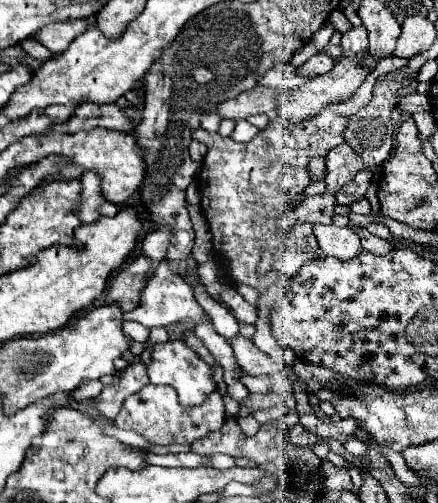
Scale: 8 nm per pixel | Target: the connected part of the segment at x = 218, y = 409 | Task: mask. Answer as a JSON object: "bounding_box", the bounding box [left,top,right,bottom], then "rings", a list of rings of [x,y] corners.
{"bounding_box":[114,383,226,445],"rings":[[[148,383],[138,393],[130,395],[124,401],[118,417],[114,419],[114,425],[120,429],[132,429],[140,433],[152,445],[172,445],[172,443],[192,443],[196,439],[202,439],[208,433],[218,431],[224,425],[224,421],[226,421],[224,403],[218,391],[214,391],[198,407],[182,407],[172,387]]]}

